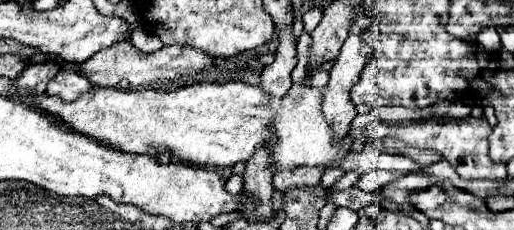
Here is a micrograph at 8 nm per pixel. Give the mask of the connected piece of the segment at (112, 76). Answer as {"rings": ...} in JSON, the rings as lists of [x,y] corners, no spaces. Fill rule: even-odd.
{"rings":[[[118,41],[110,49],[98,51],[94,57],[90,57],[82,65],[82,71],[84,71],[84,75],[88,77],[88,81],[92,85],[114,87],[122,79],[126,79],[132,87],[150,89],[150,87],[160,85],[160,83],[172,83],[172,81],[186,79],[186,77],[194,75],[196,71],[206,69],[208,65],[212,65],[212,57],[208,57],[206,53],[202,53],[198,49],[188,49],[188,47],[162,47],[160,51],[154,51],[154,53],[142,53],[130,41]]]}

